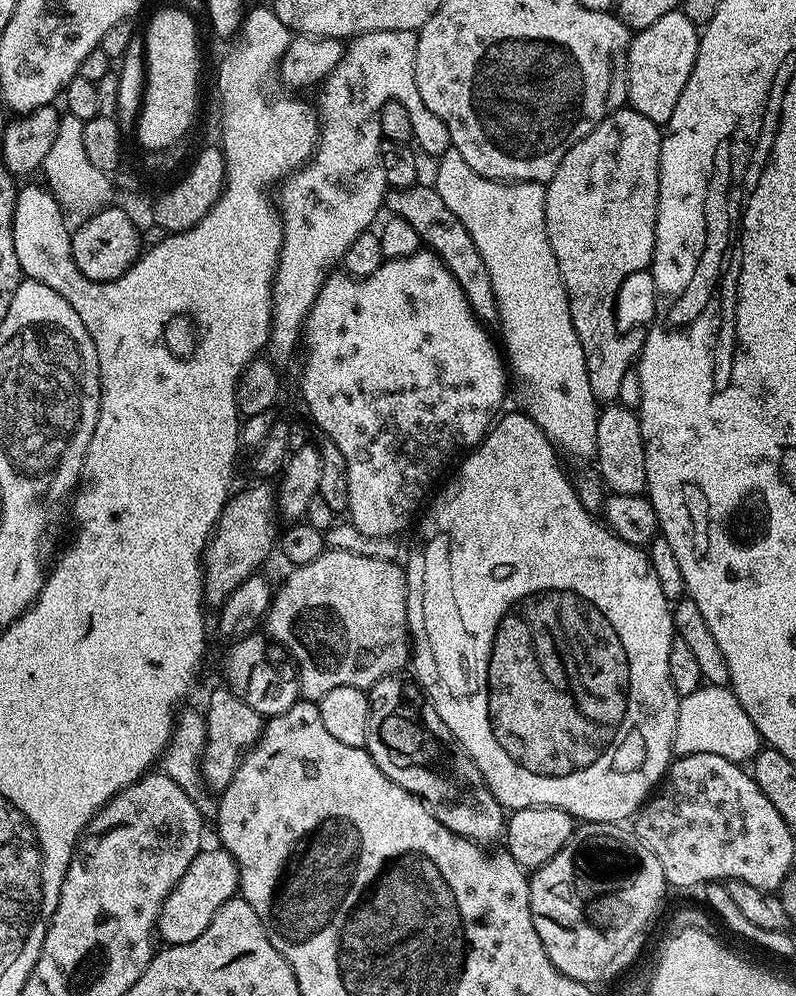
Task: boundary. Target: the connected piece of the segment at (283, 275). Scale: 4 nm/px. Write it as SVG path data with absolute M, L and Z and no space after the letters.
M402 30L401 32L361 32L359 33L359 35L355 37L355 39L351 41L351 43L349 43L349 44L353 43L352 45L349 46L348 44L347 47L343 49L343 55L340 57L340 61L336 63L336 67L332 69L327 79L323 81L322 89L324 88L324 93L322 93L320 96L320 118L318 117L318 139L314 147L314 151L311 153L310 159L307 161L307 163L309 162L309 164L306 165L305 168L297 167L295 169L295 171L297 170L297 172L294 173L293 176L290 177L289 180L286 181L285 184L282 185L280 188L280 212L278 208L278 220L279 220L279 223L282 225L282 243L279 246L278 259L275 262L274 275L272 276L271 283L270 283L271 285L271 320L268 323L268 333L267 333L267 343L266 343L267 359L271 360L272 363L276 366L282 366L282 364L290 363L292 360L292 355L294 355L295 352L297 355L298 343L302 336L302 327L304 325L304 319L305 317L308 316L308 311L309 309L312 308L312 302L314 298L316 297L316 292L320 288L320 285L323 283L325 279L326 271L324 272L324 270L327 268L328 264L333 260L334 256L336 256L336 258L343 257L345 250L348 249L348 247L350 246L350 242L354 242L354 238L356 238L358 234L360 234L363 231L367 231L372 226L371 224L372 219L374 219L375 216L379 214L380 208L382 212L382 205L385 203L385 200L386 200L386 185L384 183L384 172L382 171L382 169L380 169L380 141L382 139L381 134L380 134L380 108L381 106L384 105L386 101L388 100L397 100L398 102L402 102L406 106L406 110L410 110L410 122L412 123L412 134L413 134L413 137L415 138L415 141L420 142L419 147L423 149L423 151L426 151L428 153L435 153L437 151L436 148L440 148L439 150L444 150L449 147L450 141L448 139L448 127L444 125L444 123L442 122L442 118L435 116L433 112L431 112L430 110L426 108L426 106L422 102L422 98L418 94L418 82L414 78L414 58L416 57L416 37L417 37L417 33L411 32L410 30Z

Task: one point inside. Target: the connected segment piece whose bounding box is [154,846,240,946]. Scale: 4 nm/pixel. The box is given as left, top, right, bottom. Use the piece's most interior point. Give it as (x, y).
(212, 879)

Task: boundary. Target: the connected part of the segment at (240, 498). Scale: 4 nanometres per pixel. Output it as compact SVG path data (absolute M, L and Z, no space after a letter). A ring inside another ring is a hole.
M260 482L260 485L257 488L248 488L245 492L240 492L237 494L229 495L228 501L224 503L224 509L222 510L222 514L216 520L216 527L212 529L212 535L202 553L202 577L204 580L204 600L209 604L216 604L215 606L223 606L224 603L230 598L232 594L234 594L234 590L238 590L238 586L242 586L242 582L246 582L254 575L257 571L256 568L260 563L263 562L264 559L267 558L271 552L274 552L274 536L272 540L272 516L274 517L274 492L271 487L267 488L267 483Z

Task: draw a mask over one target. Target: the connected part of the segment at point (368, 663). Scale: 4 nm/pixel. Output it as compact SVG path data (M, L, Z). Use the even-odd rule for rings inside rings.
M326 550L314 562L293 567L284 585L275 589L268 606L266 632L295 660L300 695L305 701L319 702L337 686L367 690L383 676L399 673L399 668L409 663L408 573L398 565L396 560L375 560Z

